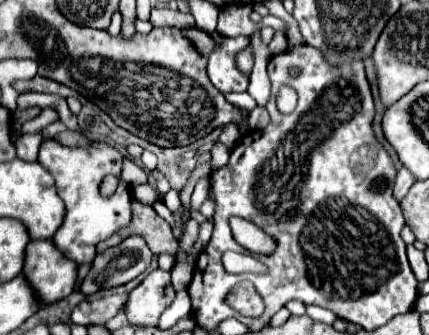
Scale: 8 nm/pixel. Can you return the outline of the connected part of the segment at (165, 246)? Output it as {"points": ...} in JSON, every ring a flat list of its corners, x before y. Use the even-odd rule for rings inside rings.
{"points":[[131,199,131,223,123,229,119,229,117,233,113,233,109,239,101,241,97,245,97,251,105,251,107,247,113,247,113,245,119,245,123,239,131,237,131,235,141,235,145,237,147,245,151,247,153,253,169,253,169,255,175,255,177,251,177,241,173,239,173,233,171,233,171,227,165,219,161,219,149,205,137,201,137,199]]}

